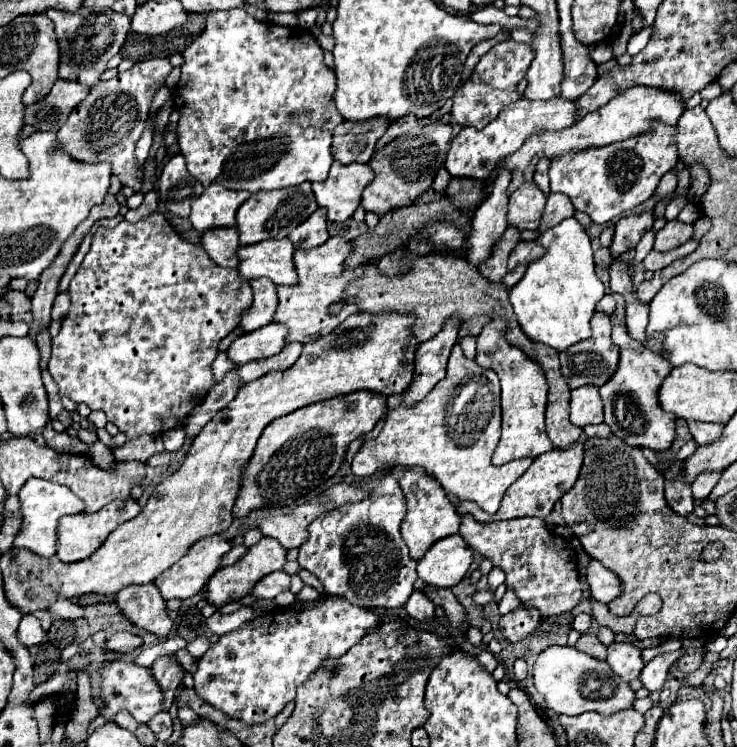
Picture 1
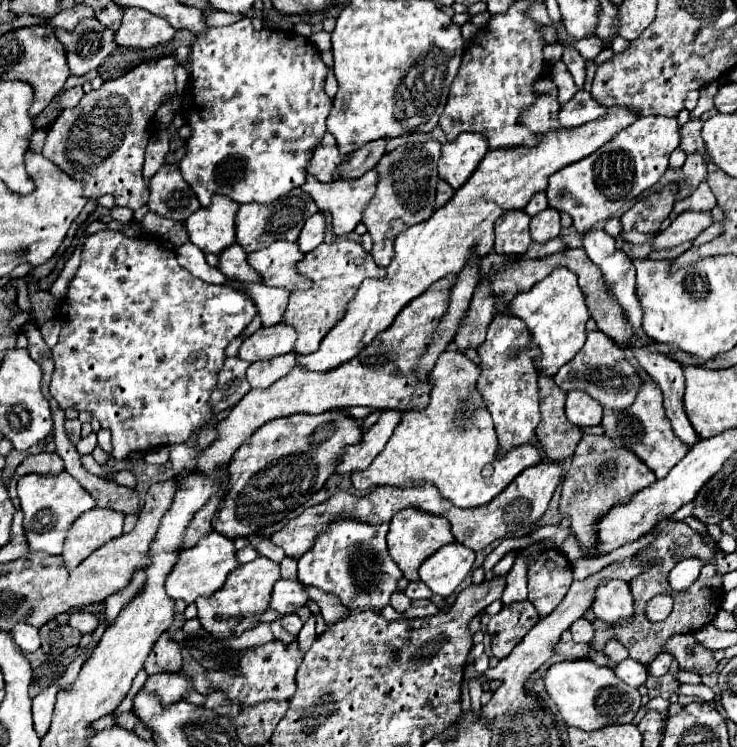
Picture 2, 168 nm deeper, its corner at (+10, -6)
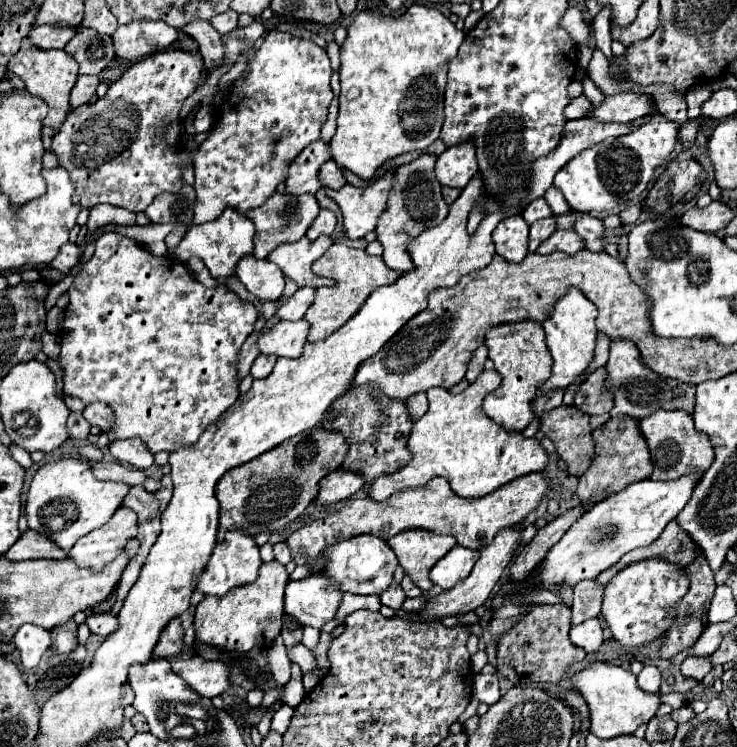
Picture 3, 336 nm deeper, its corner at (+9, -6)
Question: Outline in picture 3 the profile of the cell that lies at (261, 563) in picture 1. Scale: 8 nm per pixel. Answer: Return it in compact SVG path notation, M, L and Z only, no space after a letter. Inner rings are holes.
M271 561L261 565L261 571L255 583L233 587L227 595L215 601L209 601L209 597L205 597L195 611L195 621L193 621L195 647L211 645L223 651L239 651L239 653L249 653L253 647L267 649L275 641L275 637L281 633L281 619L285 613L283 591L287 581L289 581L289 575L285 571L285 565Z

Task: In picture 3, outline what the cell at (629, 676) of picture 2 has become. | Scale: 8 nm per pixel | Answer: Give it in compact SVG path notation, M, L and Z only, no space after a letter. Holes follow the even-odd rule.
M645 665L643 671L637 675L637 683L643 691L657 693L661 687L661 671L655 665Z

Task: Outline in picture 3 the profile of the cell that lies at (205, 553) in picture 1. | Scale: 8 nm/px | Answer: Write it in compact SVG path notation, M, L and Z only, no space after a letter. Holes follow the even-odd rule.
M227 531L225 533L225 541L217 543L211 555L211 561L207 565L207 569L201 573L199 583L197 583L197 591L205 593L205 595L225 595L229 589L239 587L239 585L249 585L259 577L259 567L263 565L261 557L259 557L259 545L255 543L255 539L243 531Z

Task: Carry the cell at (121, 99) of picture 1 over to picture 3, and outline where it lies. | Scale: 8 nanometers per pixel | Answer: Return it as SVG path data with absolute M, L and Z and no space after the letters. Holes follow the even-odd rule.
M159 51L149 57L139 59L131 65L121 79L109 85L103 99L77 107L59 133L53 137L53 151L59 157L59 165L69 171L75 183L73 203L79 207L95 207L109 203L115 207L125 207L133 213L145 211L151 201L161 193L179 193L183 187L183 165L181 165L181 107L183 101L195 93L201 81L203 59L199 53L187 51Z

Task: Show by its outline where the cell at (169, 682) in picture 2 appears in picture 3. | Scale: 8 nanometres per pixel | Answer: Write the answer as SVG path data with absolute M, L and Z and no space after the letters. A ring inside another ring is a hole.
M193 655L173 661L171 667L191 687L195 687L201 697L213 699L217 695L223 695L231 687L231 669L219 659L203 659L199 655Z

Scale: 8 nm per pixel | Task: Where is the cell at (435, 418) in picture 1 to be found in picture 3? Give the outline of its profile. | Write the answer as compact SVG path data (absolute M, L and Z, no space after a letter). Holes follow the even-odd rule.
M483 371L477 381L459 395L451 395L443 387L427 391L429 411L415 421L409 435L409 451L413 453L413 461L393 475L379 477L369 487L369 497L383 501L393 493L423 487L431 477L445 477L459 497L471 499L489 495L515 477L541 473L549 461L549 455L541 443L535 437L525 439L523 435L511 435L511 431L491 421L481 407L485 395L499 387L499 383L501 379L497 371Z

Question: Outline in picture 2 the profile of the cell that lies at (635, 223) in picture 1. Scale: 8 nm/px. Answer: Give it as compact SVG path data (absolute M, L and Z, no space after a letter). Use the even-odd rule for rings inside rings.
M662 189L640 199L634 207L630 207L622 217L622 231L638 231L638 233L658 233L660 223L670 215L674 205L674 189Z

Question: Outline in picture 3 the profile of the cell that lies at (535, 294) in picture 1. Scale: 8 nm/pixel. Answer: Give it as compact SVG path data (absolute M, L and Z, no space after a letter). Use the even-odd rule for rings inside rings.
M569 289L567 295L555 303L555 309L549 315L549 319L545 319L541 323L547 333L547 347L553 355L555 363L553 363L553 375L543 383L539 395L545 395L555 389L567 389L587 371L589 363L595 357L595 341L597 341L595 319L597 319L597 315L599 315L597 307L589 299L585 299L585 295L579 289Z

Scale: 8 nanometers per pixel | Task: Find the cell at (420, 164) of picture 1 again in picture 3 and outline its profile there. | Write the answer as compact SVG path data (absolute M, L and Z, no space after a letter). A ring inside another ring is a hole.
M421 155L415 161L401 165L395 173L395 189L389 195L389 207L385 209L377 225L377 239L385 249L383 261L391 269L403 273L411 271L413 261L407 251L411 239L415 239L425 229L439 225L449 213L449 205L441 197L441 183L435 177L435 159L435 155Z

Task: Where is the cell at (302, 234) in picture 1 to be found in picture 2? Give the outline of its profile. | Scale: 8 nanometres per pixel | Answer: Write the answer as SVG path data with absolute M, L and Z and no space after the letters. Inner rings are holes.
M314 213L310 219L306 219L300 237L298 237L298 247L302 253L314 251L322 241L324 241L324 229L326 229L326 219L322 213Z

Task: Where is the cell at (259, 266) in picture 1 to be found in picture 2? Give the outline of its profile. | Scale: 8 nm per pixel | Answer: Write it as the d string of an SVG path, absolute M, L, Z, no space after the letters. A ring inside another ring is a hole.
M278 241L266 249L250 253L248 263L254 271L258 271L262 283L270 287L282 287L286 291L298 291L310 287L310 279L296 273L296 263L302 257L304 255L296 243Z

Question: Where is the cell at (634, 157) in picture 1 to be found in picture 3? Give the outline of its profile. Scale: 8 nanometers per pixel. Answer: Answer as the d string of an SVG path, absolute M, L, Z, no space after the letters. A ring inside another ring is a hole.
M651 115L643 127L627 135L605 139L577 155L555 175L555 187L561 189L569 207L577 213L619 211L635 201L653 177L653 171L671 155L677 141L677 125L665 115Z

